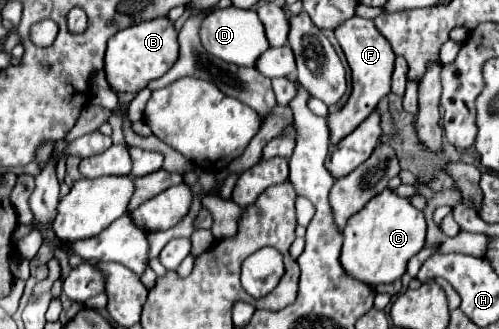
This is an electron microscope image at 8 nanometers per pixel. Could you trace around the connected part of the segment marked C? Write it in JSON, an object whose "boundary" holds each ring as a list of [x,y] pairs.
{"boundary":[[[383,190],[371,198],[343,228],[341,266],[363,284],[391,284],[407,272],[407,260],[415,256],[425,244],[425,218],[423,212],[413,208],[407,198],[395,196],[391,190]]]}

